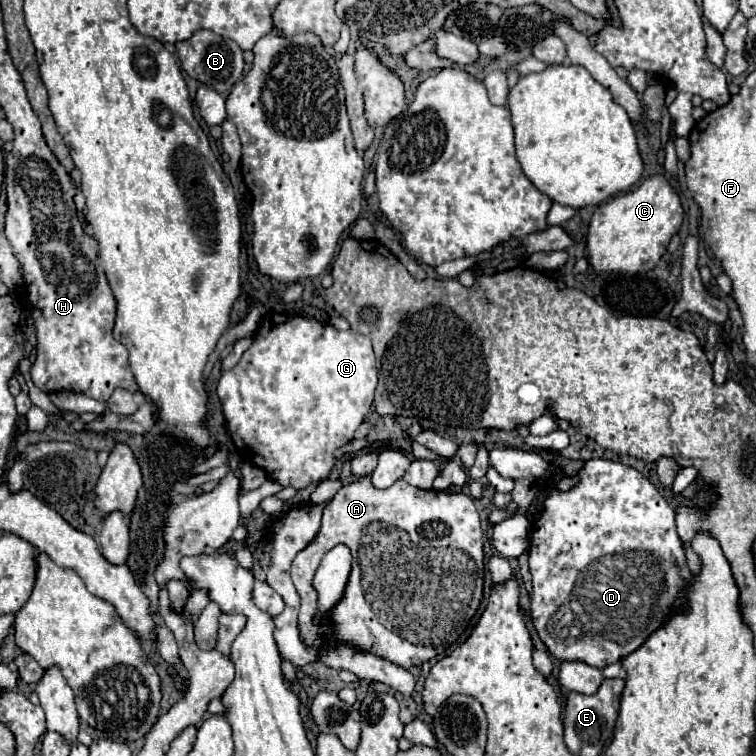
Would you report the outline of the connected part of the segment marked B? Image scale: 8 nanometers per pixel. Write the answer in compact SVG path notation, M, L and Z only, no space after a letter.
M197 30L191 38L175 42L175 48L183 70L201 84L217 90L221 96L227 96L233 84L243 78L243 50L233 40L223 38L211 30Z

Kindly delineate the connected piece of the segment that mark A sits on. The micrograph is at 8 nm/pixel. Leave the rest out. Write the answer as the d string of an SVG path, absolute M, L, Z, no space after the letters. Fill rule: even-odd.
M361 476L357 482L351 482L351 484L345 484L329 502L327 506L323 508L323 520L321 520L321 528L317 532L317 536L313 538L313 542L301 550L293 564L291 564L291 580L301 596L301 610L299 610L299 632L301 632L301 640L305 646L311 646L311 648L325 648L327 644L349 644L361 652L371 652L375 656L381 656L397 666L403 666L403 668L411 668L411 666L421 666L423 662L429 662L433 658L437 658L439 654L443 654L457 638L459 634L463 632L465 626L469 626L471 618L475 616L477 608L479 608L479 602L481 602L481 596L483 596L483 532L481 532L481 524L479 524L479 514L475 510L475 504L469 496L465 496L463 492L461 494L447 494L447 492L441 492L441 490L419 490L411 484L407 484L405 480L397 480L391 488L385 488L385 490L379 490L373 486L371 478L369 476ZM335 544L345 544L351 554L353 554L353 568L351 568L351 574L349 574L349 580L347 580L347 586L345 586L345 592L343 592L343 600L339 600L333 608L331 608L331 614L329 614L329 620L327 622L315 622L315 614L317 614L317 590L313 588L313 576L315 576L315 570L319 568L319 562L323 560L323 556L335 546ZM425 590L437 590L437 598L429 598L429 594L425 594ZM403 598L407 598L407 602L411 600L417 600L417 602L425 602L425 608L431 608L437 618L419 618L419 612L413 612L409 614L409 610L405 608L405 602Z

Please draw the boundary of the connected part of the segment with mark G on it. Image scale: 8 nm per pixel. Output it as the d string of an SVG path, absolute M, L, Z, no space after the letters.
M275 314L263 318L253 336L253 344L243 352L237 366L221 374L217 394L223 402L229 434L237 450L241 450L241 456L265 470L277 484L301 490L311 482L329 478L335 464L335 452L353 440L355 430L373 404L375 386L377 366L367 336L353 330L341 332L311 316Z

